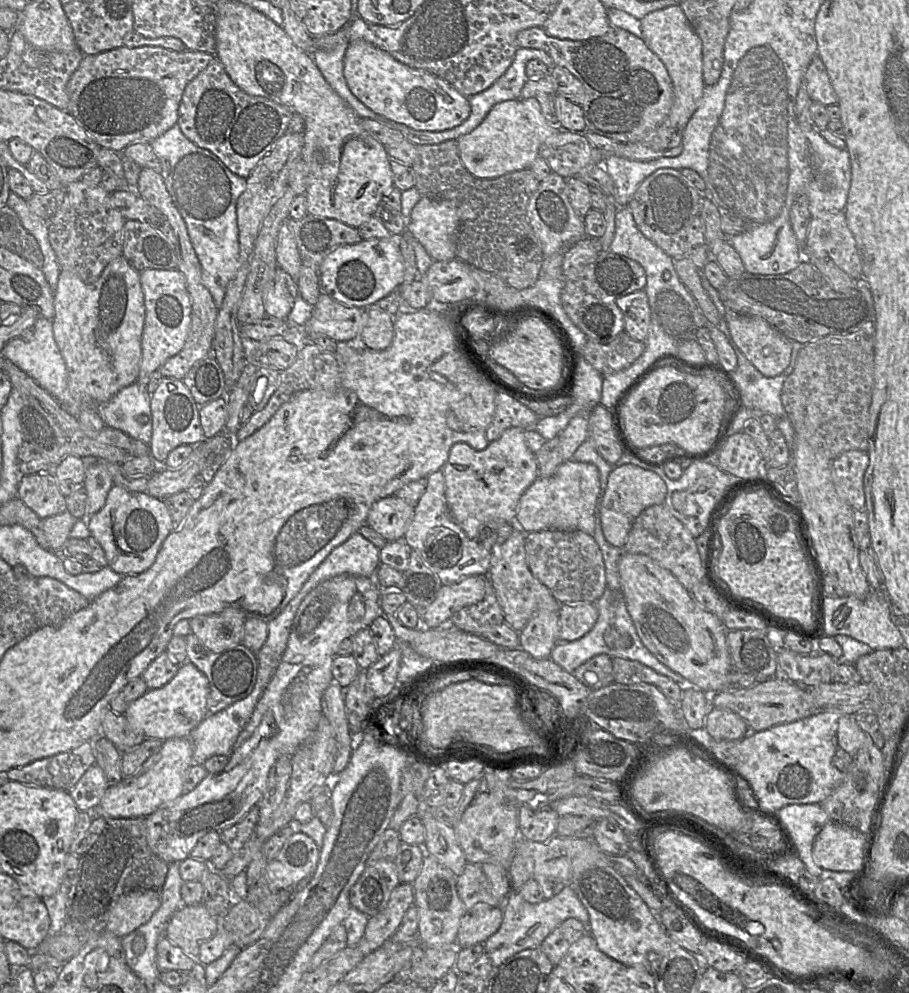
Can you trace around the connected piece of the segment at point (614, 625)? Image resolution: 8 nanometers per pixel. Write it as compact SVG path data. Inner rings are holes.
M607 588L604 591L603 595L593 604L595 604L599 612L597 622L595 623L593 628L586 635L578 640L571 642L558 641L551 652L550 659L552 659L568 673L573 673L580 665L582 665L592 657L600 654L607 654L612 658L618 657L627 660L638 661L652 668L657 673L667 676L668 678L676 682L683 691L690 688L696 688L691 682L686 680L680 674L672 671L670 668L662 664L644 646L637 634L634 622L627 610L625 598L621 590L612 590L610 588ZM619 633L632 639L632 643L629 647L622 648L617 642L614 642L614 637Z

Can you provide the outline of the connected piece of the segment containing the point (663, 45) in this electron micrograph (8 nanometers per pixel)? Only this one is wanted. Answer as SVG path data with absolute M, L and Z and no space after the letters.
M675 4L648 13L643 19L641 19L641 29L642 39L648 48L660 58L669 73L673 87L673 104L663 123L648 137L639 142L620 144L614 152L611 154L604 154L604 157L617 156L635 161L650 161L658 158L678 156L683 150L683 131L689 119L696 111L706 86L703 81L702 42L689 23L680 5Z

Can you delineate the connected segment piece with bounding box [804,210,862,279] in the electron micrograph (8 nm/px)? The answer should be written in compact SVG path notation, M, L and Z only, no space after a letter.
M844 210L812 218L804 245L820 258L832 261L854 279L862 277L862 262Z

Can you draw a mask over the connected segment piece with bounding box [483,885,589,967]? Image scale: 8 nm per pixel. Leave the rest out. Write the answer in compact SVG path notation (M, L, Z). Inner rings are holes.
M568 885L548 900L536 904L525 901L519 893L512 891L501 908L503 920L499 929L483 943L484 953L493 967L522 950L539 948L543 940L568 918L577 919L586 927L589 923L588 911Z

